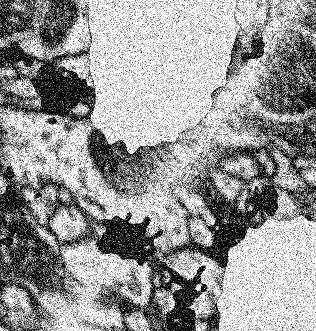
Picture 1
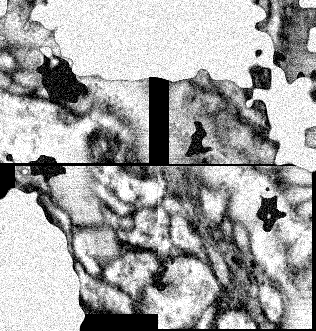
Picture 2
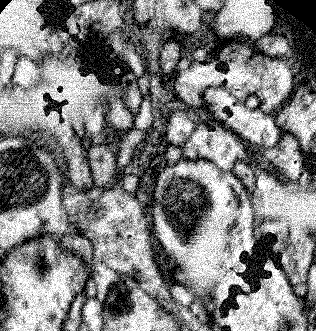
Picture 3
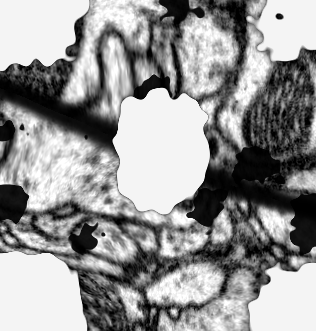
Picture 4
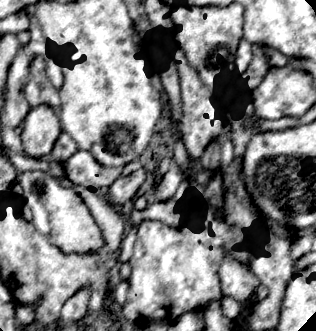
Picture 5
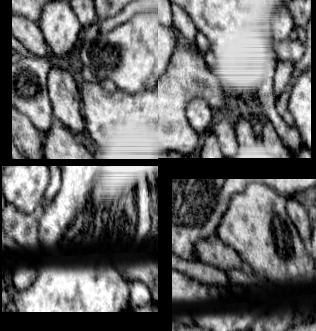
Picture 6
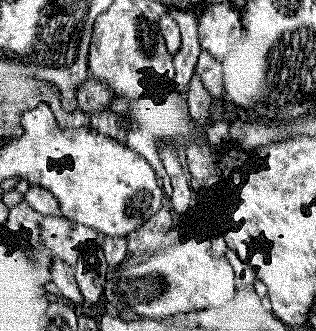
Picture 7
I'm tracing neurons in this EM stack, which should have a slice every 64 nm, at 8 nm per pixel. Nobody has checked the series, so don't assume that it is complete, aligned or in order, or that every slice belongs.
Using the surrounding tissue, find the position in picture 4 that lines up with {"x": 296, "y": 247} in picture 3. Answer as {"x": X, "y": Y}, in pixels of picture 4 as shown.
{"x": 27, "y": 229}

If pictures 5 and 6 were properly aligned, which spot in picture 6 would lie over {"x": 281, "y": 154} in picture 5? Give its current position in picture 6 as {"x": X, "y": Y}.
{"x": 69, "y": 229}

